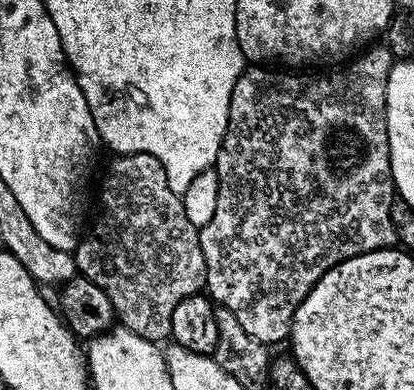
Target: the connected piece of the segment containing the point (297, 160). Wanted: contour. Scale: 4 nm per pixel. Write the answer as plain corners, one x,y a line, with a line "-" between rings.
385,45
374,47
364,50
358,57
352,58
338,69
311,73
315,75
290,75
287,72
290,70
287,69
266,71
268,69
266,66
251,65
240,75
237,85
233,85
227,131
223,134
223,144
213,164
219,178
217,209
214,210
213,219
201,228
199,240
207,262
206,294
216,304
227,307
229,313
237,317
241,329
249,333
249,337
259,339
262,343
274,345
282,339
284,342
290,336
291,318
295,316
295,311
301,305
303,298
311,292
313,285
326,271
349,257
396,246
397,240
391,220
391,202
397,198
397,192
395,183
391,179
387,132
387,73
393,66
393,56

